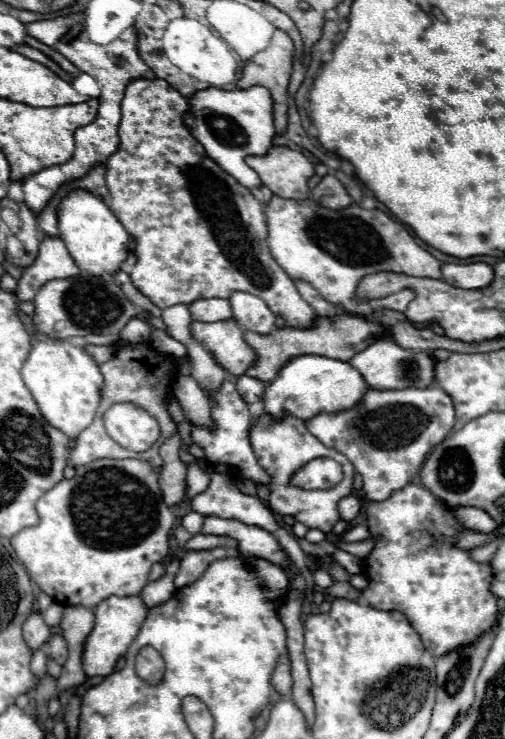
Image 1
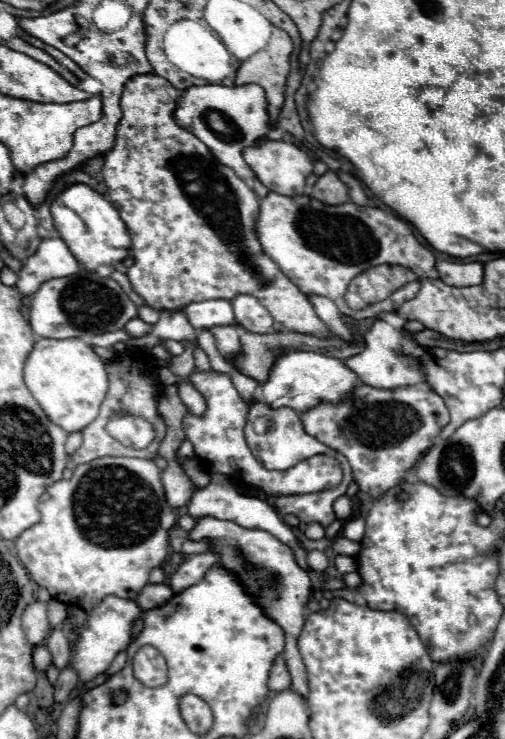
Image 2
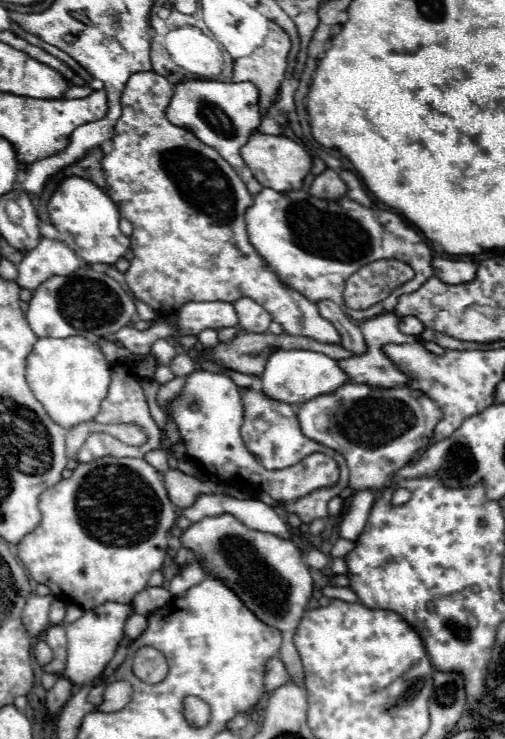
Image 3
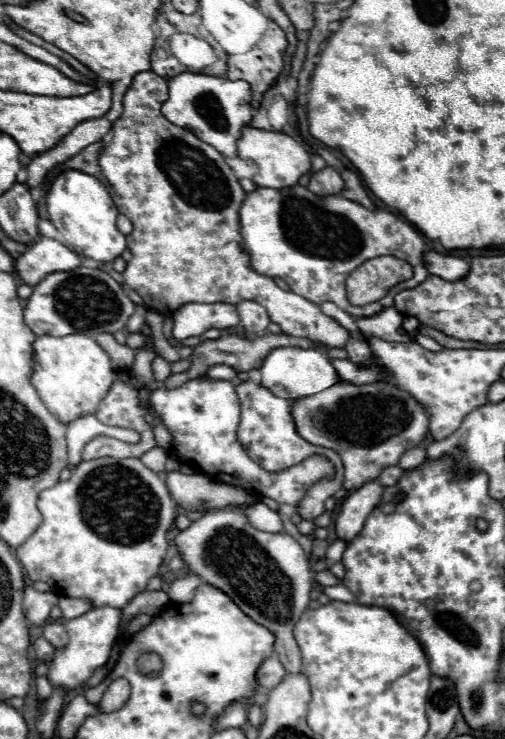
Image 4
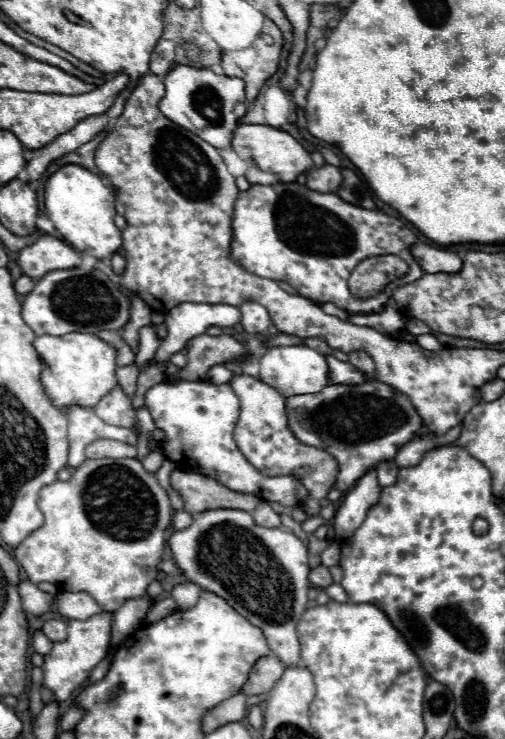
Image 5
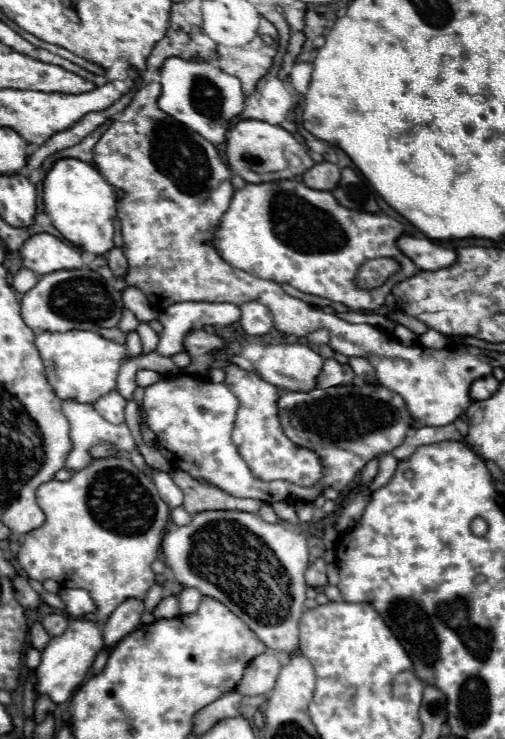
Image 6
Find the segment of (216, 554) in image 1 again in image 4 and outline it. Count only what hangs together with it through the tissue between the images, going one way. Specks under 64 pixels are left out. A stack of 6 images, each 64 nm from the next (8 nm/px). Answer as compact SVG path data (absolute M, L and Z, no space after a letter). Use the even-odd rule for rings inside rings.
M186 574L186 576L182 576L182 578L178 578L178 580L174 580L172 584L170 584L170 590L168 590L168 596L170 596L170 600L172 602L188 602L188 600L192 600L192 592L198 588L202 584L202 580L200 580L200 576L196 576L196 574Z

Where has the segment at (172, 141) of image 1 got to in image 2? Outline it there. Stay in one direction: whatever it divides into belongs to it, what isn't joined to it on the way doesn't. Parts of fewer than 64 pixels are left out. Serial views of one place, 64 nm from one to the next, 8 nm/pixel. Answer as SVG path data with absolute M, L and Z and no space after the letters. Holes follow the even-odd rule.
M140 74L140 76L134 76L126 82L126 88L122 92L122 100L120 100L120 106L122 106L122 120L118 122L118 132L116 132L116 144L114 148L106 154L104 158L104 182L108 186L108 200L116 206L118 214L122 210L122 220L132 236L132 254L136 250L136 256L134 256L134 266L128 270L128 280L134 288L136 294L140 294L146 304L150 308L156 308L156 310L174 310L174 308L184 308L188 306L190 302L200 302L200 300L214 300L214 298L224 298L224 300L232 300L232 296L236 294L250 294L250 296L256 296L266 308L268 312L272 312L272 318L276 322L280 322L286 330L292 330L292 332L302 332L302 334L314 334L314 336L330 336L330 330L326 328L326 324L316 316L312 304L308 302L306 294L300 292L300 288L290 282L282 270L278 268L278 264L266 256L266 252L262 250L262 244L258 242L258 236L256 236L256 220L258 220L258 214L260 214L260 200L258 196L254 194L254 190L244 182L240 180L230 168L222 166L212 154L210 150L188 130L180 128L174 120L174 110L176 110L176 102L180 98L180 92L166 80L166 78L160 78L156 74Z

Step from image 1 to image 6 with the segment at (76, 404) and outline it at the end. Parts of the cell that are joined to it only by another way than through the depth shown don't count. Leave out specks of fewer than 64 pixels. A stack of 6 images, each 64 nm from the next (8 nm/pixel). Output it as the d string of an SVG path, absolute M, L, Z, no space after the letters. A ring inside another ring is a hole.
M72 330L72 332L42 332L36 336L36 348L46 366L46 378L54 388L60 400L76 400L82 404L94 404L100 396L112 392L116 388L118 368L126 358L134 358L142 354L142 344L136 332L128 332L126 344L120 346L102 338L96 332ZM134 334L134 338L130 338Z

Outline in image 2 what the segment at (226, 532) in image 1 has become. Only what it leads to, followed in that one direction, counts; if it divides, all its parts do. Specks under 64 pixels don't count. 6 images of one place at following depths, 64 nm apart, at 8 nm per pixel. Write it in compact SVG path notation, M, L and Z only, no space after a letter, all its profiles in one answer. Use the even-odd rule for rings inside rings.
M200 518L196 528L190 532L190 540L202 540L202 538L210 538L214 542L214 550L220 554L220 562L228 570L238 574L246 592L252 594L254 600L264 608L266 616L282 626L286 634L284 658L292 676L292 690L306 698L308 676L306 676L306 666L298 650L298 636L304 626L304 606L310 596L308 572L296 564L294 554L286 544L282 544L280 540L276 540L272 534L264 530L242 528L236 522L220 520L220 518Z

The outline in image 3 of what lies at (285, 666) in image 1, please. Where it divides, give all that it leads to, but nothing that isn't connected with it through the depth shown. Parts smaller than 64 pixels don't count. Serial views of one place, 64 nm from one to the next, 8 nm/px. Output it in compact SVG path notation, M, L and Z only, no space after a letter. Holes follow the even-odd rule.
M274 656L270 662L268 662L268 668L266 668L266 678L264 678L264 684L266 684L266 690L268 692L274 692L276 688L284 686L286 682L290 680L282 660L278 656Z

